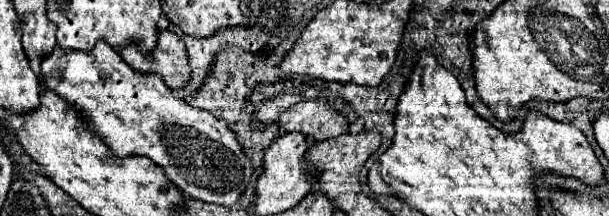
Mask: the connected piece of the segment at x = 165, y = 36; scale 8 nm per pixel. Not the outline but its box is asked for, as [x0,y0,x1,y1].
[118,29,190,89]

